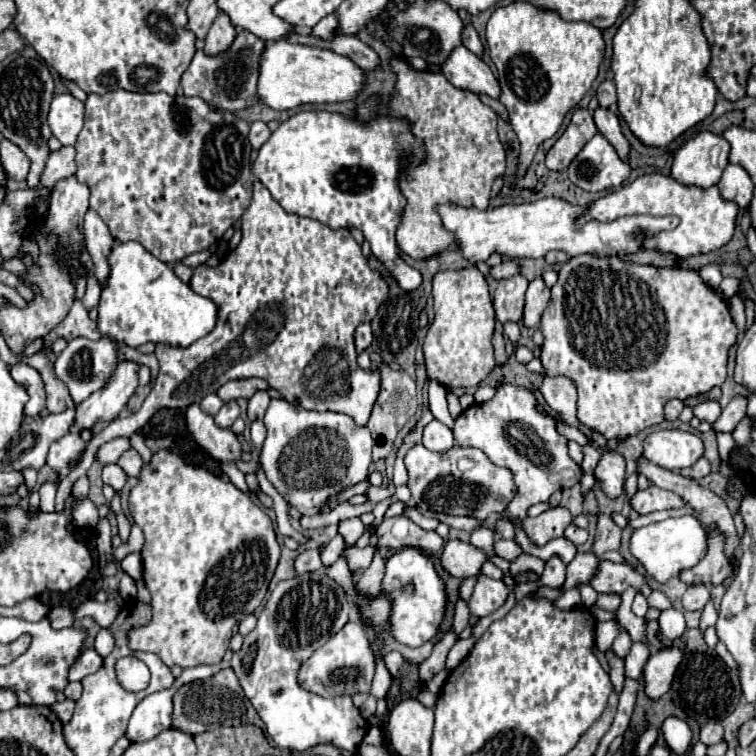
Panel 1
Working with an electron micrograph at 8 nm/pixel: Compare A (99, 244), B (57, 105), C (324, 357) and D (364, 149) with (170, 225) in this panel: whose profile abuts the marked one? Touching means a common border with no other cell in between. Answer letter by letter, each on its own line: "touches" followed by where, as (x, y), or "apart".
A: touches (104, 222)
B: touches (82, 124)
C: touches (250, 200)
D: touches (250, 171)

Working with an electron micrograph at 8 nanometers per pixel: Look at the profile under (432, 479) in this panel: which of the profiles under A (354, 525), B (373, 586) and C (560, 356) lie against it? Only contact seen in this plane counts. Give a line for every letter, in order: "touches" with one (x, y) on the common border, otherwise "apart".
A: apart
B: apart
C: apart

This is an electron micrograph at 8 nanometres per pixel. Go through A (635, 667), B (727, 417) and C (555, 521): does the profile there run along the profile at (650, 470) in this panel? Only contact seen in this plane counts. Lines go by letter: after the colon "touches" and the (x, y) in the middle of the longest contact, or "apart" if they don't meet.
A: apart
B: apart
C: apart

